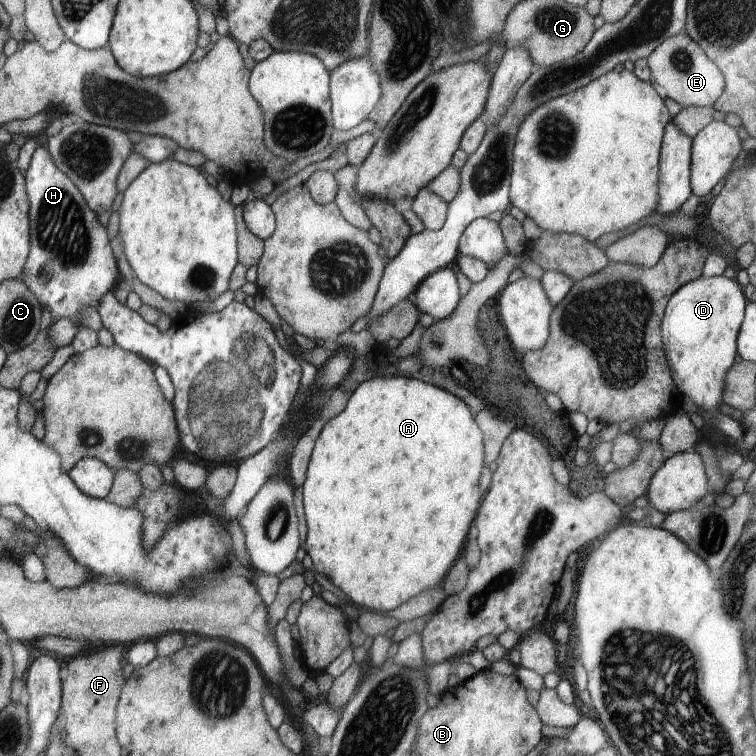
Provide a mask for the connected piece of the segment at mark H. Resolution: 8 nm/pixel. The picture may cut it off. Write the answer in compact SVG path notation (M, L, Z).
M42 146L42 147L40 147L40 148L39 148L39 149L38 149L38 150L37 150L37 151L36 151L36 154L35 154L35 155L34 155L34 158L33 158L33 161L32 161L32 164L31 164L31 167L30 167L30 170L29 170L29 171L28 171L28 172L27 172L27 173L26 173L26 175L27 175L27 179L28 179L28 182L27 182L27 187L28 187L28 188L29 188L29 195L30 195L30 200L31 200L31 219L32 219L32 220L33 220L33 247L32 247L32 252L31 252L31 255L30 255L30 258L29 258L29 259L28 259L28 260L27 260L27 263L26 263L26 268L25 268L25 271L24 271L24 274L23 274L23 276L22 276L22 278L23 278L23 279L24 279L24 280L25 280L25 281L26 281L26 282L27 282L27 283L28 283L28 284L29 284L29 285L30 285L30 288L31 288L31 289L32 289L32 290L33 290L33 291L34 291L34 292L35 292L35 293L36 293L36 294L37 294L37 295L38 295L38 298L40 298L40 300L41 300L41 301L42 301L42 302L43 302L43 303L44 303L44 304L45 304L45 308L48 308L48 309L49 309L49 310L50 310L50 312L52 312L52 316L53 316L53 320L60 320L60 319L63 319L63 318L64 318L64 317L68 317L68 318L72 318L72 320L75 320L75 323L78 323L78 324L79 324L79 329L80 329L80 332L79 332L79 333L78 333L78 336L77 336L77 337L76 337L76 340L75 340L75 341L74 341L74 342L73 342L73 344L72 344L72 346L74 346L74 349L75 349L75 350L76 350L76 352L78 352L78 353L81 353L81 352L86 352L86 351L89 351L89 350L92 350L92 349L93 349L93 348L94 348L94 347L97 347L97 346L98 346L98 345L100 345L100 334L98 334L98 331L94 331L94 330L92 330L92 329L90 329L90 328L86 328L86 326L82 326L82 325L81 325L81 324L80 324L80 323L79 323L79 322L78 322L78 316L80 316L80 312L82 312L82 310L80 310L80 309L81 309L81 308L82 308L82 307L83 307L83 309L85 309L85 308L86 308L86 307L89 307L89 306L92 306L92 307L95 307L95 308L96 308L96 309L97 309L97 310L98 310L98 308L100 308L100 306L101 306L101 300L102 300L102 299L104 299L104 298L105 298L105 296L106 296L106 295L108 295L108 294L109 294L109 292L110 292L110 288L114 288L114 284L116 284L116 280L118 280L118 274L120 274L120 272L118 272L118 266L116 266L116 258L114 258L114 254L112 254L112 246L110 246L110 234L108 234L108 228L105 228L105 227L104 227L104 224L102 224L102 222L100 222L100 215L99 215L99 214L98 214L98 213L97 213L97 212L96 212L96 211L95 211L95 210L94 210L94 209L93 209L93 208L92 208L92 207L91 207L91 206L90 206L90 203L89 203L89 200L88 200L88 199L87 199L87 198L86 198L86 195L85 195L85 194L84 194L84 193L83 193L83 192L82 192L82 189L81 189L81 188L80 188L80 187L79 187L79 186L78 186L78 185L77 185L77 184L76 184L76 183L75 183L75 182L74 182L74 180L72 180L72 179L71 179L71 178L70 178L70 176L68 176L68 175L67 175L67 174L66 174L66 172L64 172L64 171L63 171L63 170L62 170L62 169L61 169L61 168L60 168L60 167L59 167L59 166L58 166L58 163L57 163L57 162L56 162L56 159L55 159L55 158L54 158L54 155L53 155L53 152L52 152L52 151L51 151L51 150L50 150L50 149L49 149L49 148L46 148L46 146Z

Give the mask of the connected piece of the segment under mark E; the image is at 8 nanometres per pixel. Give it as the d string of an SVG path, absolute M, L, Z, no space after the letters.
M685 31L661 42L647 59L652 69L653 82L660 84L668 97L683 107L713 106L725 91L725 75L721 68L710 60L705 49Z

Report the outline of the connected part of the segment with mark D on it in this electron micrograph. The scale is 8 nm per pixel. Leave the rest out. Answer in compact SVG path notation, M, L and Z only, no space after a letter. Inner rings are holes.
M699 276L674 292L670 308L665 308L666 348L670 352L670 364L674 364L674 378L681 396L690 397L699 407L705 423L716 412L724 400L725 380L733 366L737 351L737 336L741 330L746 308L742 288L730 277Z

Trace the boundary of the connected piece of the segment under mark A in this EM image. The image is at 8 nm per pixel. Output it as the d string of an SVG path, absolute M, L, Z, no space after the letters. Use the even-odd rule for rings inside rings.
M372 377L362 381L352 392L347 406L334 418L331 418L318 435L310 462L307 477L303 482L302 500L306 508L308 520L307 539L305 541L307 554L314 560L313 571L332 576L334 584L347 594L358 606L366 606L370 610L390 612L404 604L409 598L434 588L442 582L456 558L460 556L466 534L470 530L472 520L477 518L480 510L480 474L484 468L485 446L483 434L475 419L475 413L461 398L424 381L408 377Z

